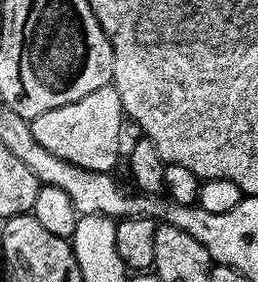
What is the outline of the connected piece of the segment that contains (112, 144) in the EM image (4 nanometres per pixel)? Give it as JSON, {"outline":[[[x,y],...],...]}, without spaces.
{"outline":[[[112,85],[103,89],[95,89],[95,93],[87,93],[87,97],[79,101],[71,101],[71,105],[63,105],[58,111],[48,111],[30,122],[29,128],[35,135],[35,141],[47,149],[47,153],[55,153],[55,157],[63,157],[63,161],[71,161],[71,165],[79,165],[92,171],[112,172],[117,163],[117,150],[121,147],[121,98]]]}

